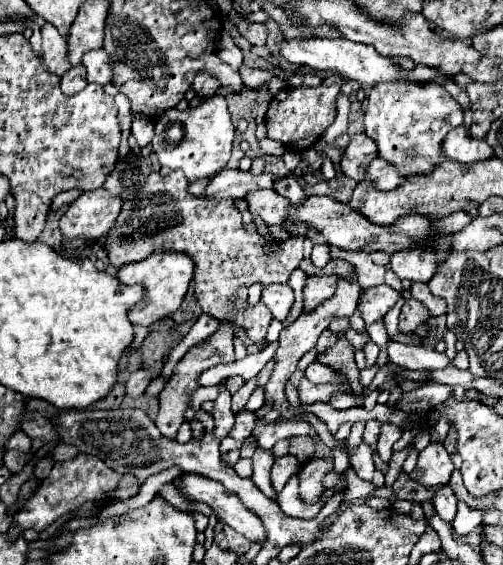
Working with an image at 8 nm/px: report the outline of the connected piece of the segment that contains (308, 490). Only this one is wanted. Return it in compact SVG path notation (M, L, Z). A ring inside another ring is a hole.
M311 458L299 470L299 496L307 504L315 504L321 500L321 494L327 490L323 480L333 470L333 458Z

